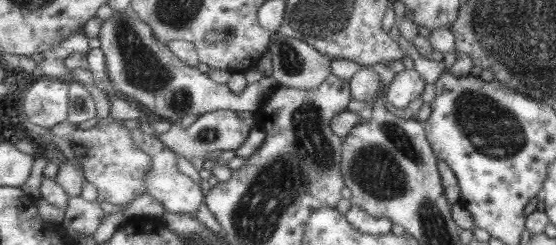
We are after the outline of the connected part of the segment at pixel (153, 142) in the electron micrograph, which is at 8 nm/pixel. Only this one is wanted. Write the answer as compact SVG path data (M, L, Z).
M134 130L132 136L139 148L151 154L151 157L154 158L151 171L147 174L146 182L148 194L153 196L156 200L159 200L168 212L178 212L197 216L199 207L206 203L205 192L203 192L203 188L201 188L191 176L187 176L187 174L183 174L183 172L179 170L179 154L177 154L175 150L169 148L165 142L162 142L157 137L146 134L142 130Z

